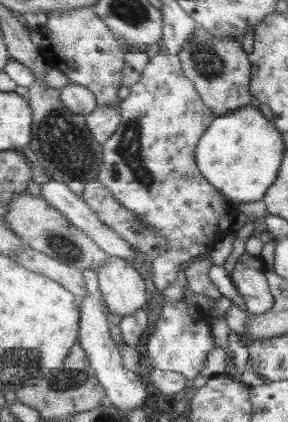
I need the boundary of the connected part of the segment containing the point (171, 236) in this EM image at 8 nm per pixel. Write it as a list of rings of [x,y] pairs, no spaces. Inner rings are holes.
[[[163,51],[151,57],[142,80],[130,89],[129,97],[122,100],[117,108],[121,120],[118,130],[107,143],[101,145],[103,161],[100,181],[112,190],[114,197],[125,209],[164,235],[168,250],[151,259],[153,283],[158,290],[164,291],[179,281],[180,265],[201,253],[212,251],[214,244],[234,230],[238,212],[232,200],[202,175],[195,160],[199,142],[213,124],[216,115],[205,105],[194,83],[185,75],[181,58]]]

